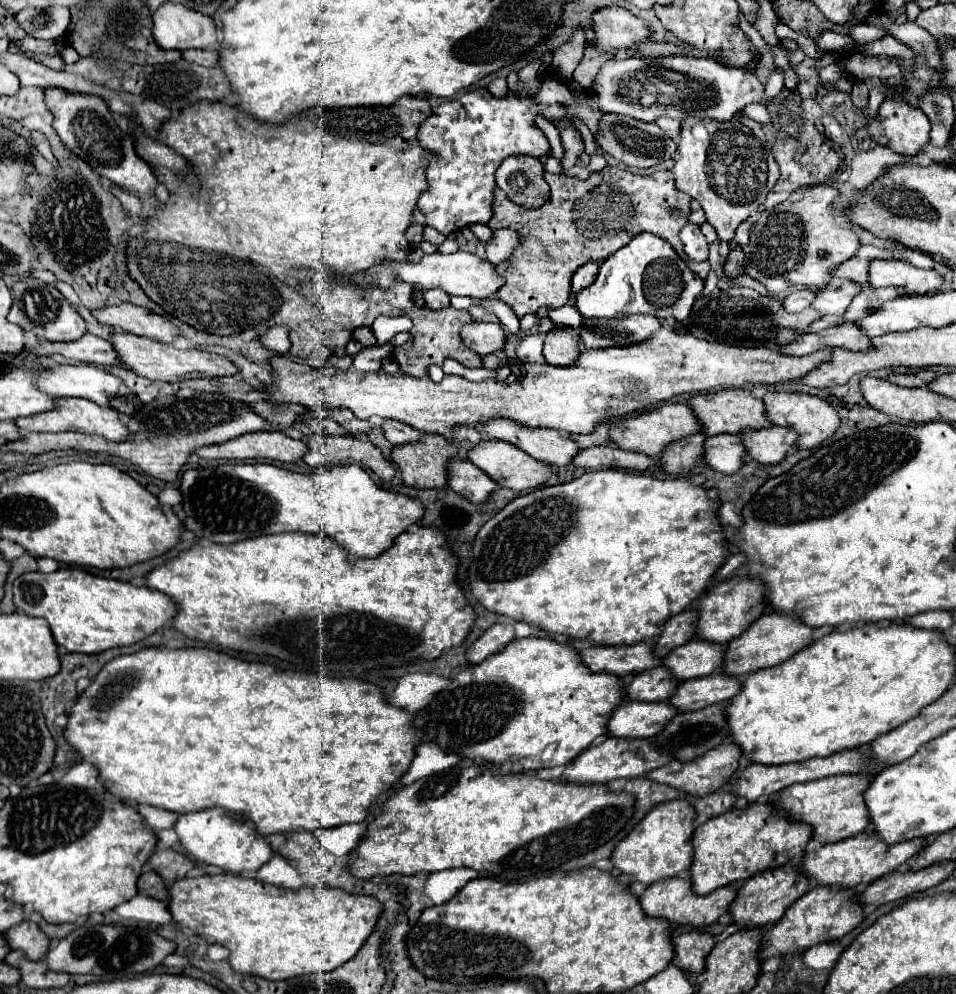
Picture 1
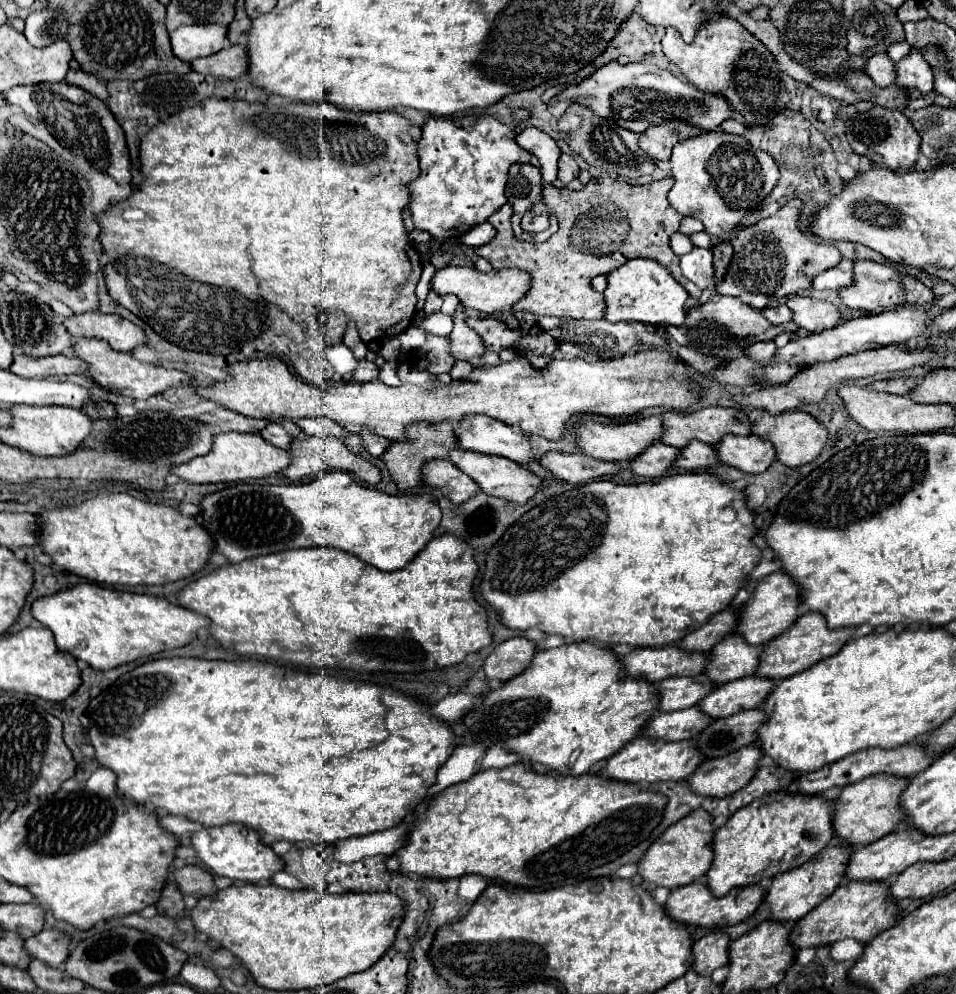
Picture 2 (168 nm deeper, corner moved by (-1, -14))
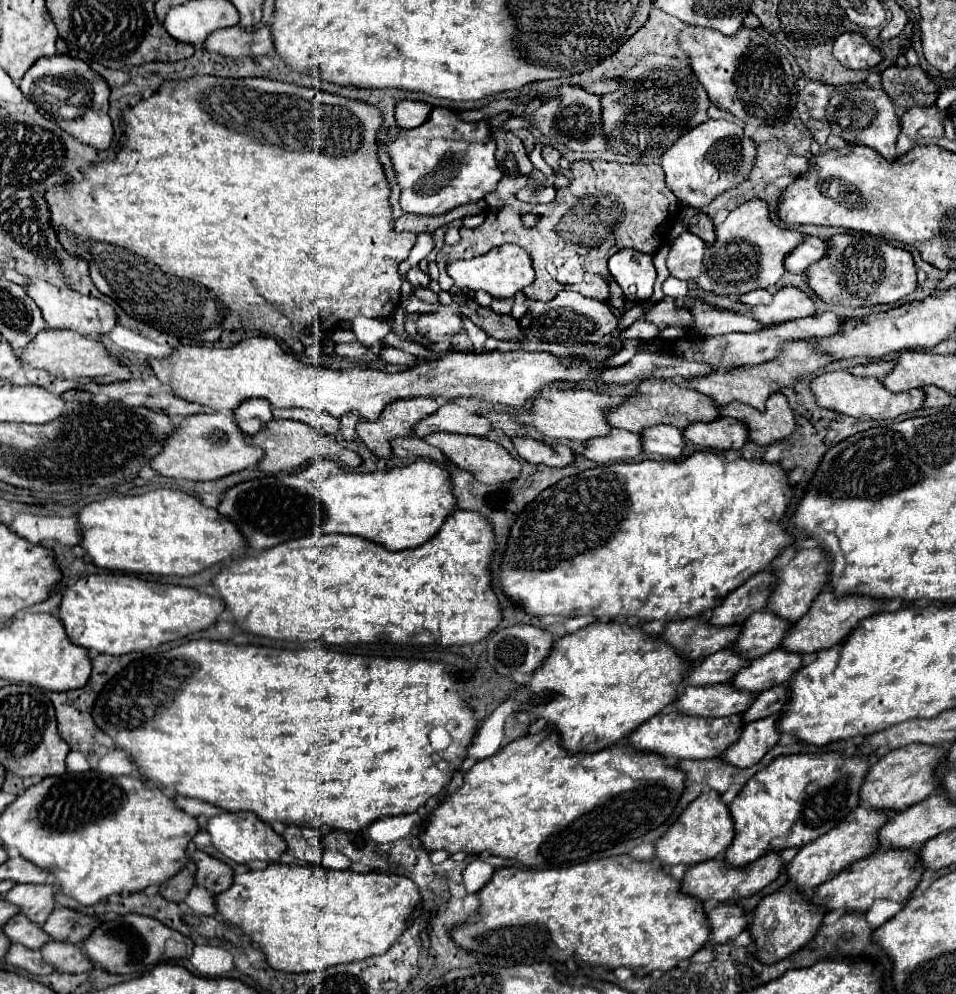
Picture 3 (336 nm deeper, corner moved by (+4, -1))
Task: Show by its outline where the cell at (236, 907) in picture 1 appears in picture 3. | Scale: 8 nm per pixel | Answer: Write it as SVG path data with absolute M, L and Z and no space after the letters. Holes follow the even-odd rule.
M272 863L262 871L236 875L232 887L216 897L216 911L254 941L272 969L308 973L386 953L418 903L418 887L408 877Z

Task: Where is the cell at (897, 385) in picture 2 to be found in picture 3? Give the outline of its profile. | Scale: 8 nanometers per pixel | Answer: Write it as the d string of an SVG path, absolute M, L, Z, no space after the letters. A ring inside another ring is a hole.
M878 361L878 363L868 363L868 365L856 365L856 367L848 369L848 371L858 375L858 377L884 379L894 369L894 365L896 365L896 361Z

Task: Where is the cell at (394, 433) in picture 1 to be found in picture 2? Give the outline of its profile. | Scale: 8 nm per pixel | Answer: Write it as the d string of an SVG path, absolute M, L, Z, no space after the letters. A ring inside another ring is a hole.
M371 430L361 432L361 442L363 442L365 450L367 450L371 456L381 456L381 454L385 452L385 448L391 444L387 438L379 438L379 436L373 434Z

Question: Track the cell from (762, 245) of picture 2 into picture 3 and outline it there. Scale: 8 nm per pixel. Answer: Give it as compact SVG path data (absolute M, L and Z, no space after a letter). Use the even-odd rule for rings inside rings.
M750 199L730 211L726 221L716 227L716 243L706 249L702 275L696 283L704 291L734 297L754 289L768 289L786 273L784 259L790 251L794 251L794 247L798 247L798 243L802 243L802 239L804 233L782 229L770 219L770 209L764 199Z

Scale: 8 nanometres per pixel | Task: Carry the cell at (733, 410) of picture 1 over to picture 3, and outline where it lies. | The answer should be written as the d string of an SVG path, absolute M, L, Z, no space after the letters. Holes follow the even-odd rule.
M646 379L646 381L642 381L638 393L634 393L622 405L618 405L610 411L608 421L612 427L640 433L640 431L654 427L654 425L660 425L660 423L668 423L668 425L686 429L694 421L708 423L708 421L714 421L718 417L720 417L720 407L714 405L714 401L708 395L694 391L690 387L678 385L670 379Z

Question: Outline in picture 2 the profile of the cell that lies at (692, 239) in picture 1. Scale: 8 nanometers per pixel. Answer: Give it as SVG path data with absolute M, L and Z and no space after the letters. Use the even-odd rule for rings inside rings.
M693 248L691 252L681 256L681 272L687 280L697 284L701 290L711 288L715 284L713 276L713 254L707 248Z

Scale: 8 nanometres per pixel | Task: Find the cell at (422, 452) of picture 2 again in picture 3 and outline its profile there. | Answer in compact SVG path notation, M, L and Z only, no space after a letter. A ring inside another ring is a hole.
M430 397L400 399L390 403L378 421L362 421L358 425L358 435L374 455L390 459L390 441L396 437L412 437L416 423L438 411L438 407L440 405Z

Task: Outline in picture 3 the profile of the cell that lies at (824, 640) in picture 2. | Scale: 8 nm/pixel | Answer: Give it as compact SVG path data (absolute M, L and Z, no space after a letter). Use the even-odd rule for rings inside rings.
M822 591L810 611L798 619L788 631L786 635L782 637L780 641L780 649L786 649L788 653L816 653L816 651L822 651L822 649L828 649L828 647L834 647L836 643L840 643L842 639L848 637L848 633L858 625L858 621L862 621L864 617L870 617L874 615L878 609L880 609L882 601L876 601L872 597L858 597L858 595L850 595L850 597L834 597L832 591Z

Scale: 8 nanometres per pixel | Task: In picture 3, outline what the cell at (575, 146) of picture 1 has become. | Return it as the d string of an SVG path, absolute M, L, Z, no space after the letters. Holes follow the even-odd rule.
M544 145L544 149L542 149L542 157L544 157L544 161L546 161L558 175L562 173L562 169L560 169L562 153L560 153L558 149L554 149L554 147L550 147L550 145Z

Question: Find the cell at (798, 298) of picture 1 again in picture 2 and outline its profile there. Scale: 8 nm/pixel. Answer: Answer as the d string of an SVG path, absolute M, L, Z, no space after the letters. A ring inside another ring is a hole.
M779 304L779 306L773 306L773 308L763 308L761 310L763 316L771 322L771 324L785 324L785 322L791 322L791 310L785 306L785 304Z

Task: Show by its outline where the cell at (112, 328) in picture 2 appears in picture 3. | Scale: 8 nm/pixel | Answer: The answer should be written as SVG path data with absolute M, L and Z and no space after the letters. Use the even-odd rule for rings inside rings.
M32 279L26 285L26 293L36 301L36 305L40 307L50 329L74 329L82 335L100 337L100 335L110 333L118 323L116 311L108 303L104 303L102 299L94 299L94 297L82 295L82 293L76 293L68 287L56 287L42 279Z

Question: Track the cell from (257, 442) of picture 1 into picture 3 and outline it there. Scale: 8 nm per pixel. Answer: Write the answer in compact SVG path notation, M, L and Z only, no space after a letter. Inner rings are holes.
M198 413L186 417L180 423L176 435L172 435L160 455L156 455L150 465L166 477L176 479L190 479L190 481L210 481L220 479L224 475L256 467L262 459L260 447L250 445L250 435L246 437L244 431L238 431L238 423L234 423L234 415L230 413Z

